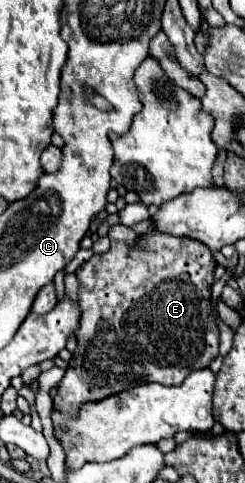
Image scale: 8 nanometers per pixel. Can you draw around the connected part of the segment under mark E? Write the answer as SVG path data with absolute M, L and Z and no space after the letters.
M141 236L141 248L111 242L109 252L93 254L75 274L79 280L81 324L77 348L53 400L57 410L77 416L81 402L101 400L145 382L179 386L189 372L207 368L217 358L219 328L211 310L215 260L209 248L201 248L193 240L177 240L175 236Z

